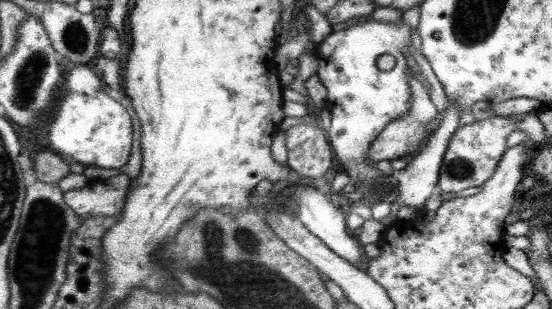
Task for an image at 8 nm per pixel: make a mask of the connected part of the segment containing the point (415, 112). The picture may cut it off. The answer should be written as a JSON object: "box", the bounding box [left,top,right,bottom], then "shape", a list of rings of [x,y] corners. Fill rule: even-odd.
{"box":[368,69,437,162],"shape":[[[409,69],[408,77],[409,87],[411,88],[411,111],[401,117],[401,119],[395,119],[393,122],[389,122],[389,125],[385,127],[384,131],[371,143],[368,154],[370,155],[371,162],[379,162],[382,160],[403,159],[403,157],[413,157],[417,153],[417,149],[421,148],[427,141],[430,133],[425,130],[427,123],[433,121],[437,117],[437,109],[431,102],[429,97],[429,89],[421,84],[411,73]]]}

